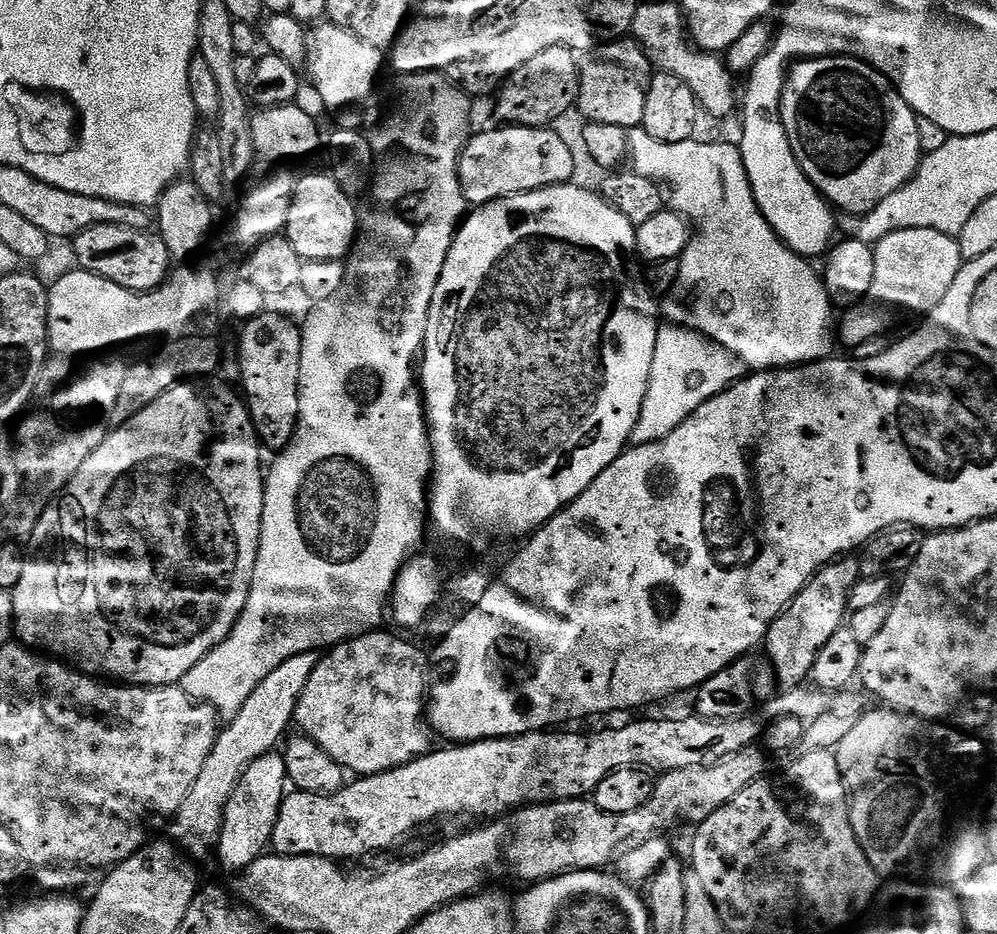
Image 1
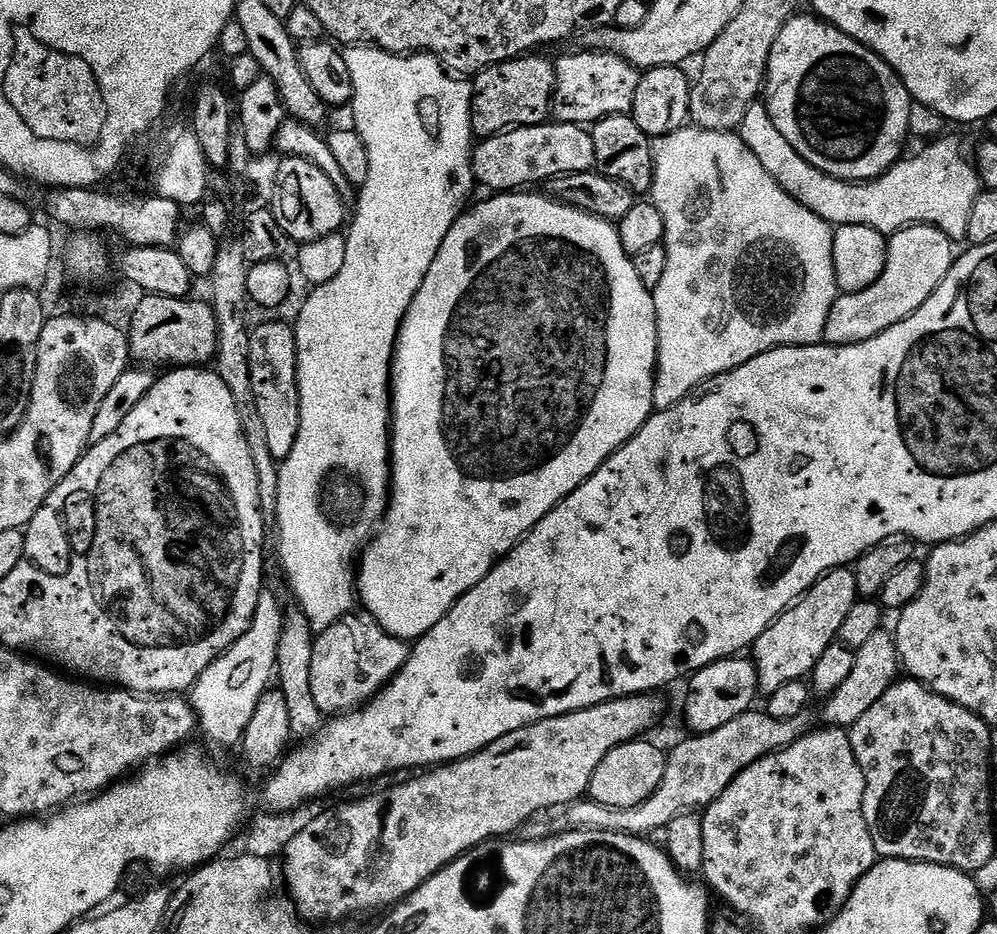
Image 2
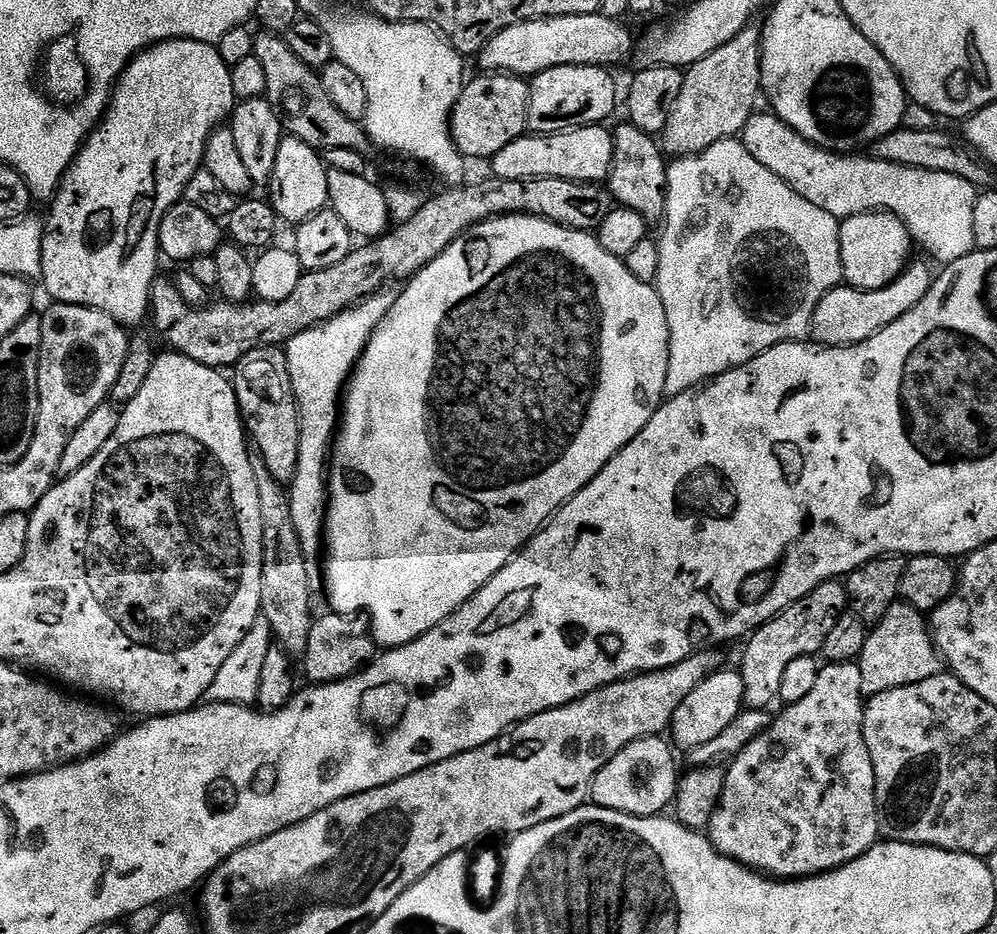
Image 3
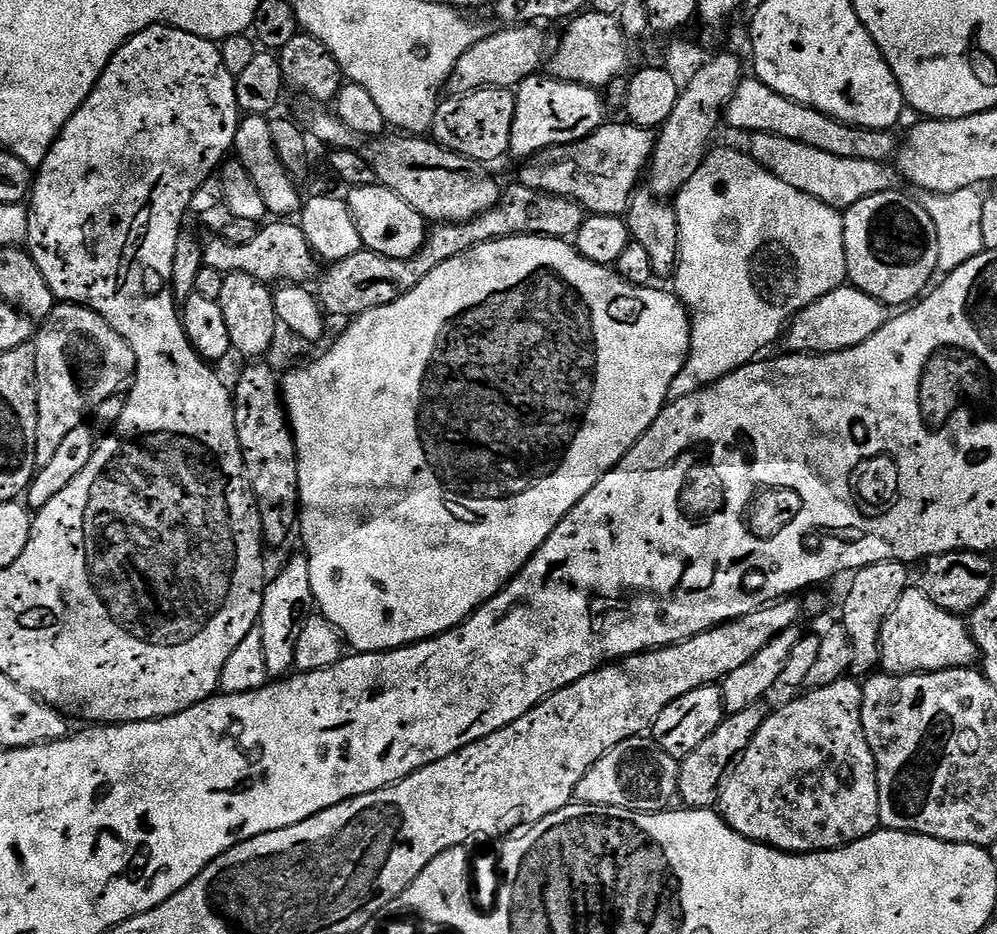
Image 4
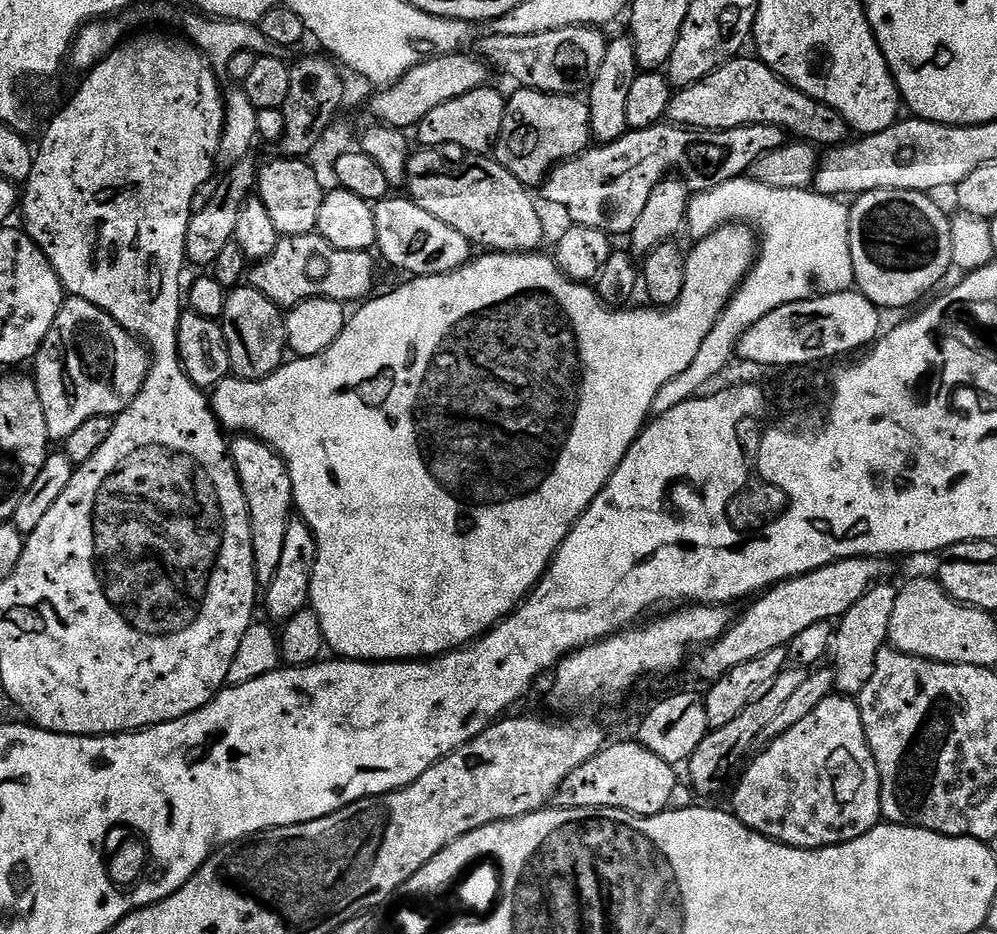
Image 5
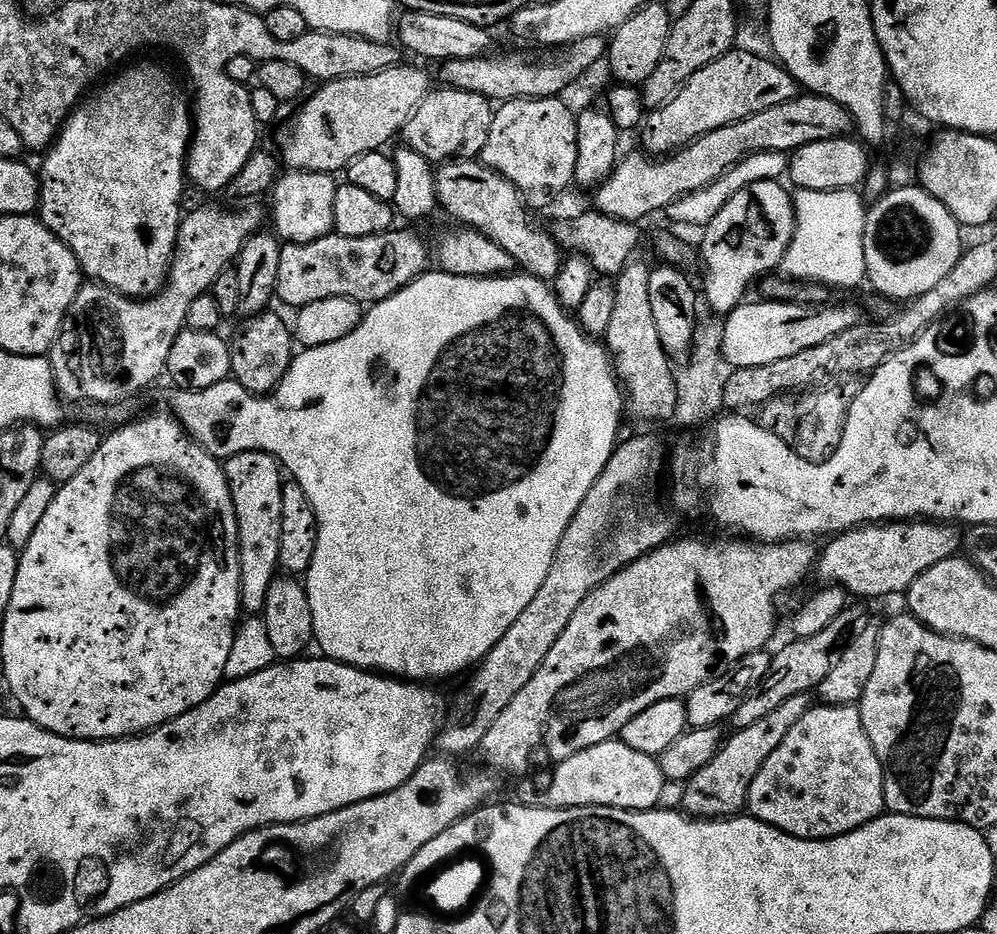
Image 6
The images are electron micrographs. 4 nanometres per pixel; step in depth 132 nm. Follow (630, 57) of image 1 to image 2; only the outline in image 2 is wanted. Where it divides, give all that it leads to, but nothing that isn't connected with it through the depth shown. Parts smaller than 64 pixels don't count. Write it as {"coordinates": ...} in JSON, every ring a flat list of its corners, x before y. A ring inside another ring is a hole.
{"coordinates":[[583,51,572,52,555,61,556,89,552,95,551,119,558,124,591,126,607,116,631,113,634,94,638,94,641,69,612,52]]}

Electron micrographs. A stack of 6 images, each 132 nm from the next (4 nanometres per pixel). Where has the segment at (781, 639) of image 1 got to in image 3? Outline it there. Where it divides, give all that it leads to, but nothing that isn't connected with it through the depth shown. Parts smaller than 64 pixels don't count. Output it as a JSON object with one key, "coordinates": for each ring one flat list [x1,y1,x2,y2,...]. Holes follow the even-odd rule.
{"coordinates":[[839,579,828,580,809,596,790,605,785,612,780,612,773,620,767,620,761,628,751,633,743,645,744,657,738,665,744,691,744,708,771,709,771,704,777,703,778,686,782,686,782,674,786,666,803,656,823,653,826,638,830,630,834,630,834,622,838,622,841,614,847,613,849,608,847,587]]}

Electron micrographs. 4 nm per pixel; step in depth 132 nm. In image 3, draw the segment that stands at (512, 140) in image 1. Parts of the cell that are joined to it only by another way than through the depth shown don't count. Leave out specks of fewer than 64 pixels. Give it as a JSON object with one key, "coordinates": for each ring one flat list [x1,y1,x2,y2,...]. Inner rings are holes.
{"coordinates":[[591,124,585,128,571,128,568,132,555,132,549,136,543,134,525,134,519,136,510,146,498,150,490,161,491,175,497,180,533,180,534,178,566,178,577,180,579,184,603,185,612,169,612,132,604,124]]}

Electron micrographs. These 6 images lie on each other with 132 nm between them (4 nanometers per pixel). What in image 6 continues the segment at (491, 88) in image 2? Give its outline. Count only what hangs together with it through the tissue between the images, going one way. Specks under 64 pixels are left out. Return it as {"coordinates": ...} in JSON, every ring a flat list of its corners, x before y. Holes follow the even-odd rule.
{"coordinates":[[447,86,429,92,428,97,414,110,406,122,402,140,422,158,433,162,451,162,457,158,470,160,479,157,490,138,490,126,494,115,493,101,482,94,463,92]]}

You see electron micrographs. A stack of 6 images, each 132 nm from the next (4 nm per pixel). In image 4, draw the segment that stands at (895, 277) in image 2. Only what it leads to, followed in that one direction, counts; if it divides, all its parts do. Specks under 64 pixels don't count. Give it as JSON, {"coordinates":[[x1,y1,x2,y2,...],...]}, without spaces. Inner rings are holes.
{"coordinates":[[851,286,836,288,792,317,786,329,787,351,792,354,841,352,866,342,888,319,889,309,870,294]]}

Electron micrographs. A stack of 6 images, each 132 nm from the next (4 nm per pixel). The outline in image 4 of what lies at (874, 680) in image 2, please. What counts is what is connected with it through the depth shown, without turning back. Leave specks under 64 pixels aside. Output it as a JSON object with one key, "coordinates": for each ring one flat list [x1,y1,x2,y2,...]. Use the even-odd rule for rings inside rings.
{"coordinates":[[919,586,906,589,902,598,898,598,898,606,890,610,886,626,882,626,879,667,893,676,970,668,977,663,979,656,969,625,961,617,942,610,942,606,934,606]]}

